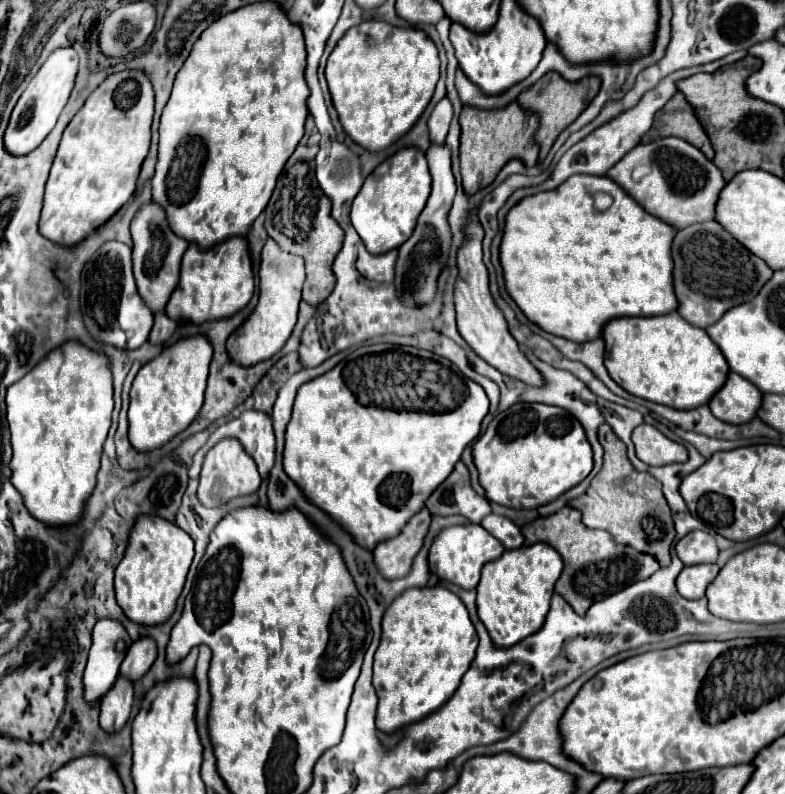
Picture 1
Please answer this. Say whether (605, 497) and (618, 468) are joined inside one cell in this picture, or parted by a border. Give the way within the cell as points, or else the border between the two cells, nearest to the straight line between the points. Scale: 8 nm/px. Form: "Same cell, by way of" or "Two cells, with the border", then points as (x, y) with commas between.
Same cell, by way of (616, 484)

